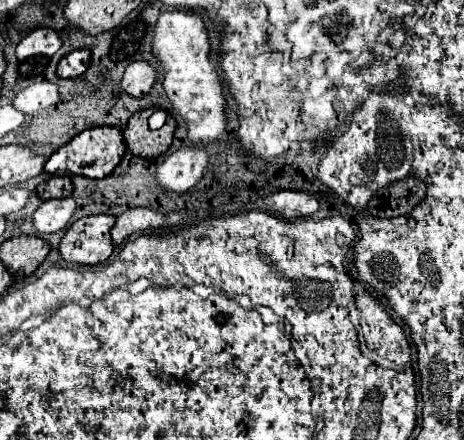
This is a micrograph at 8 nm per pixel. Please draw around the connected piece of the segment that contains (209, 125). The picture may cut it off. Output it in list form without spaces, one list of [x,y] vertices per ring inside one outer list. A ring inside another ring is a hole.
[[[181,9],[163,13],[153,27],[151,51],[165,71],[163,91],[171,101],[173,115],[187,123],[191,145],[201,147],[217,139],[225,131],[225,101],[219,75],[209,61],[209,41],[201,15]]]

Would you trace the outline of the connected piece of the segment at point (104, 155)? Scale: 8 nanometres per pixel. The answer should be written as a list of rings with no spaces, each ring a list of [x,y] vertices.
[[[97,127],[93,131],[75,135],[69,143],[59,147],[45,161],[45,171],[47,173],[73,173],[73,175],[81,175],[81,177],[89,177],[89,179],[103,179],[115,169],[115,165],[119,163],[123,153],[125,153],[125,143],[123,143],[121,131],[113,129],[113,127]]]

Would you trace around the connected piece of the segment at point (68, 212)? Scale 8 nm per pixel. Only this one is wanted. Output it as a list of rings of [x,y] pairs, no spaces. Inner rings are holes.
[[[71,197],[43,201],[43,205],[39,205],[37,211],[33,213],[33,227],[41,235],[61,231],[63,227],[69,225],[73,211],[75,211],[75,201]]]

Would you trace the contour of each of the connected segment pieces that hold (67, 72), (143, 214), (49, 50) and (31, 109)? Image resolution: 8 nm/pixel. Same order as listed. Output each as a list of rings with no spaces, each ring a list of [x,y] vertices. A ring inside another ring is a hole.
[[[79,49],[79,51],[71,51],[69,55],[65,55],[59,65],[57,65],[57,75],[67,79],[67,77],[79,77],[81,73],[85,73],[87,65],[89,65],[89,57],[91,53],[87,49]]]
[[[129,209],[115,219],[111,229],[113,245],[121,245],[129,235],[157,231],[165,225],[165,215],[151,209]]]
[[[33,29],[15,47],[17,61],[25,61],[35,55],[53,55],[61,47],[61,39],[53,29]]]
[[[43,81],[37,85],[29,85],[23,91],[17,93],[17,97],[11,101],[13,107],[17,107],[17,111],[23,111],[27,115],[37,113],[41,109],[47,109],[51,105],[55,105],[59,101],[59,89],[55,83]]]

